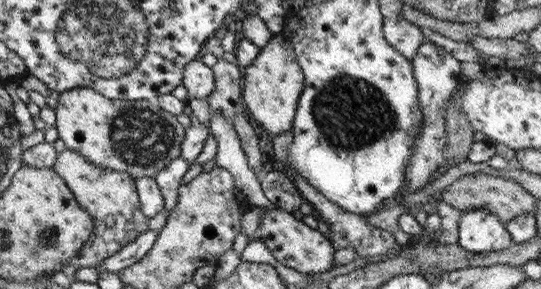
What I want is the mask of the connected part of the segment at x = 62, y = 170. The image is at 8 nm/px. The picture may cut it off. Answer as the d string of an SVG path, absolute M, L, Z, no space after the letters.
M67 148L57 153L51 168L61 176L79 207L93 218L93 231L81 247L80 255L71 257L66 265L75 269L97 266L147 230L147 218L141 213L134 178L130 175L99 167Z

